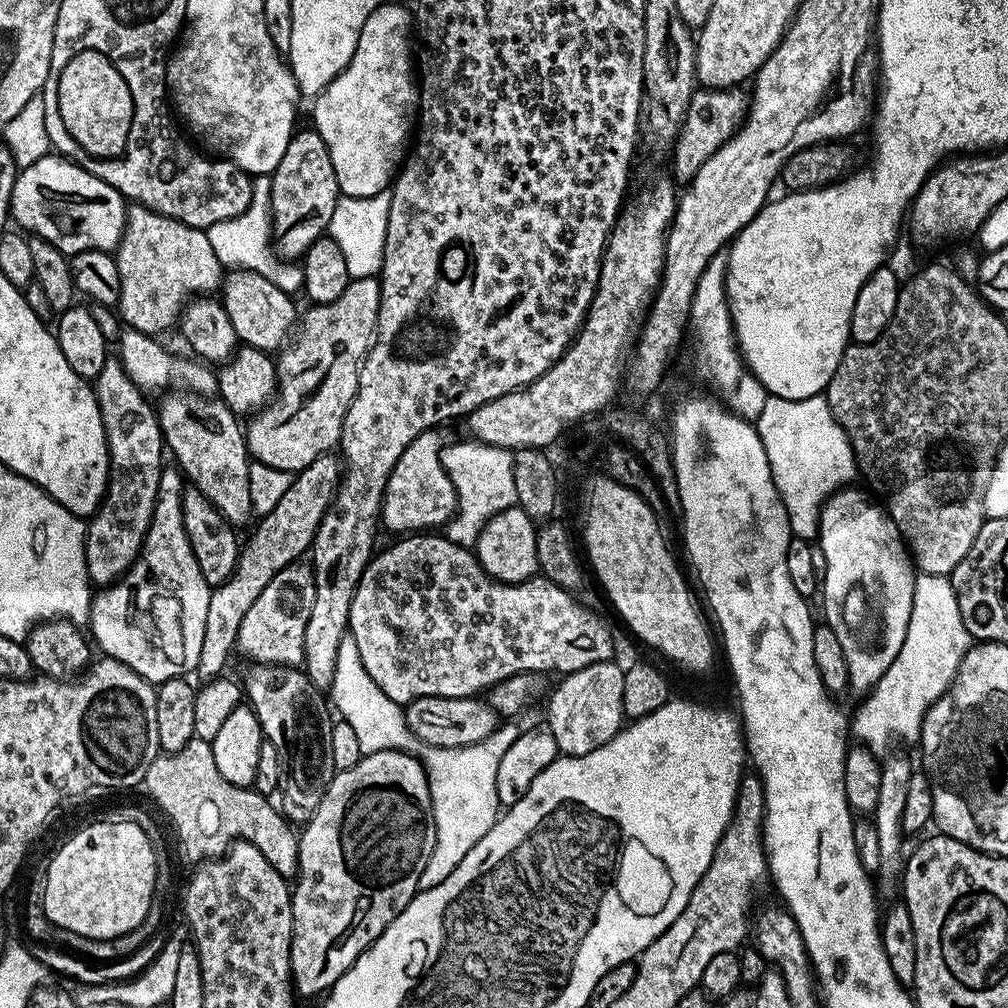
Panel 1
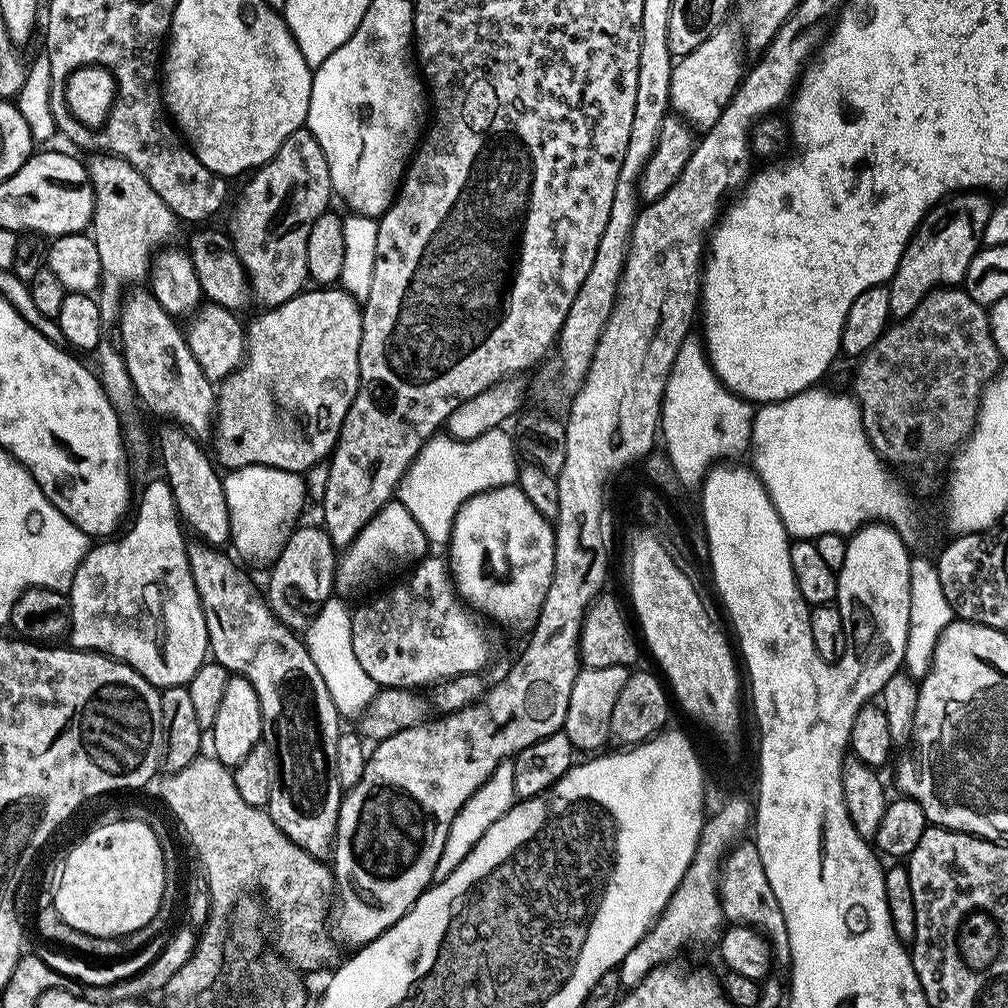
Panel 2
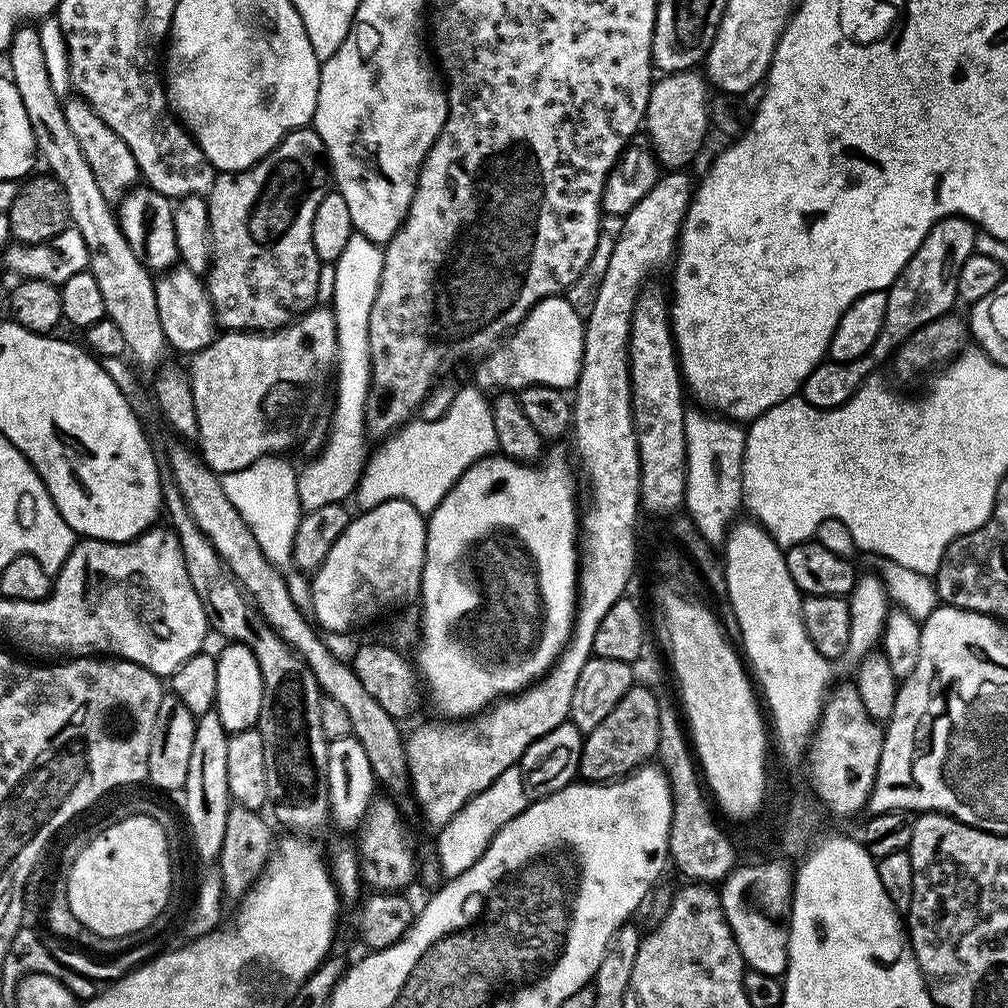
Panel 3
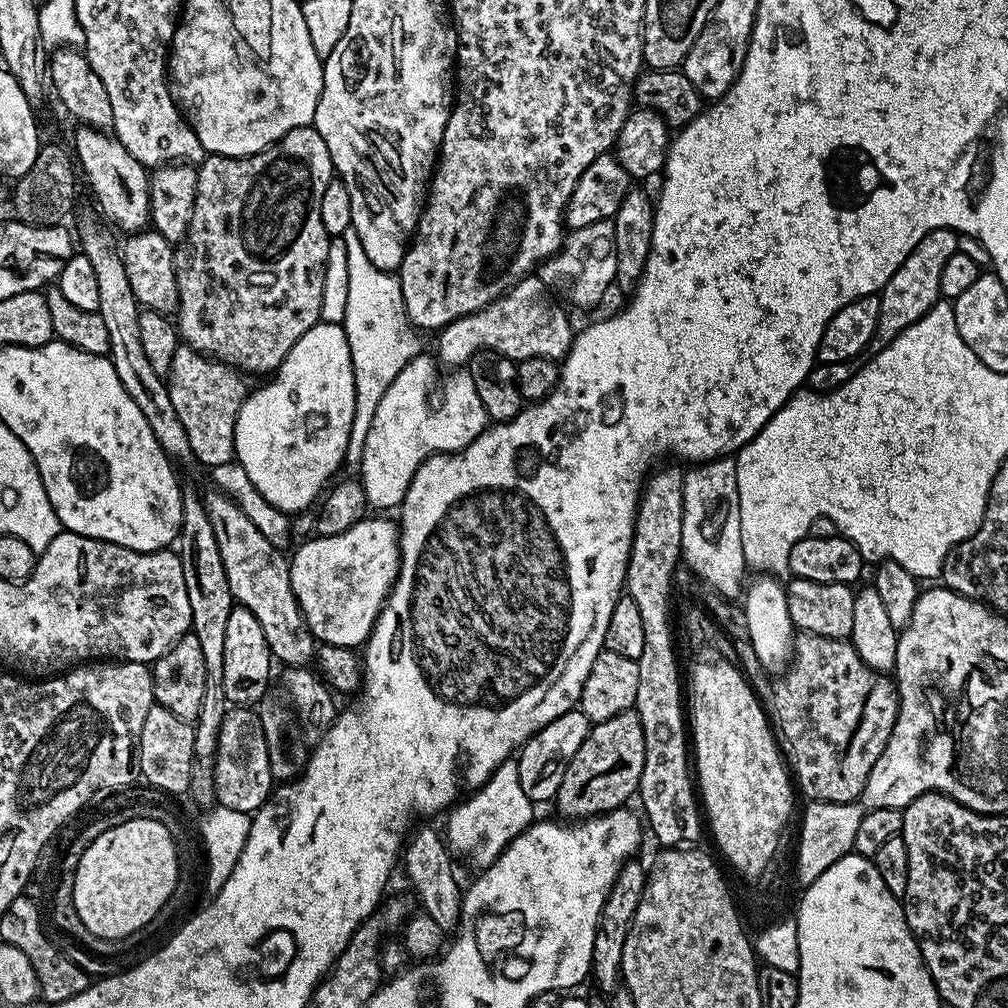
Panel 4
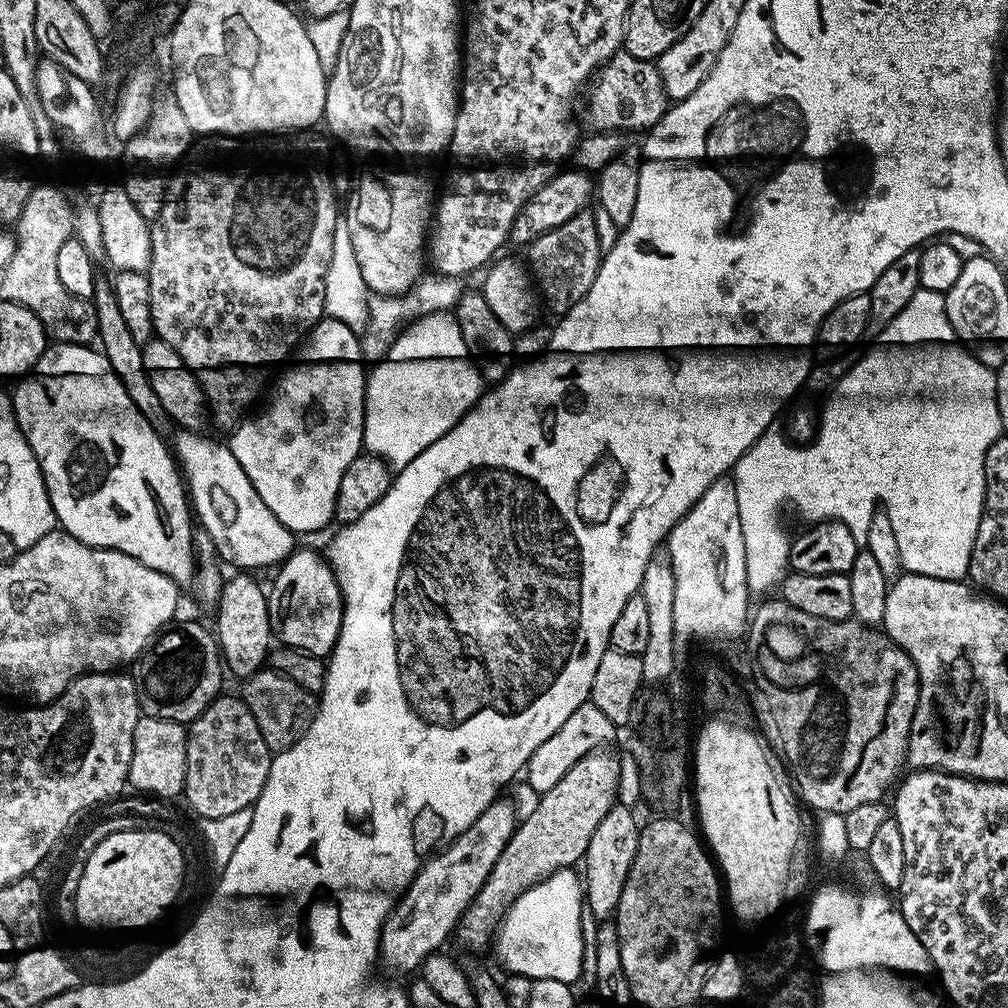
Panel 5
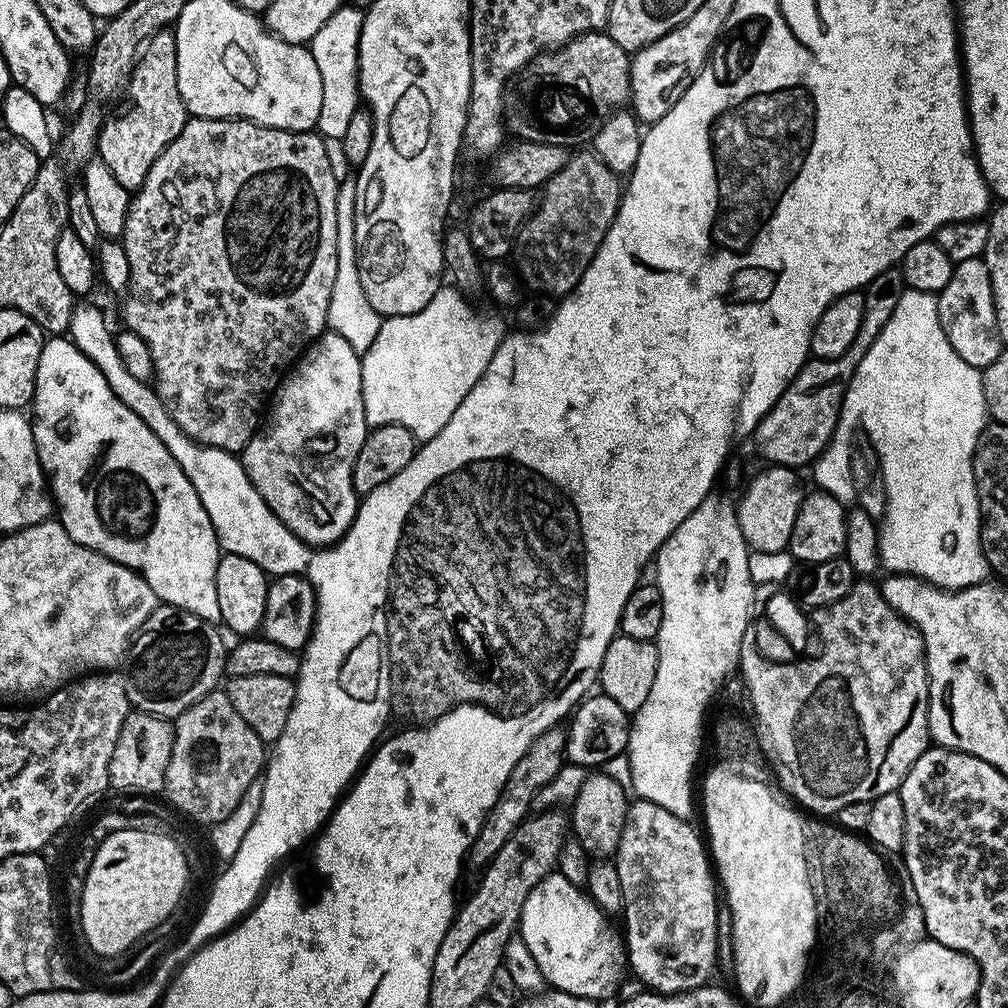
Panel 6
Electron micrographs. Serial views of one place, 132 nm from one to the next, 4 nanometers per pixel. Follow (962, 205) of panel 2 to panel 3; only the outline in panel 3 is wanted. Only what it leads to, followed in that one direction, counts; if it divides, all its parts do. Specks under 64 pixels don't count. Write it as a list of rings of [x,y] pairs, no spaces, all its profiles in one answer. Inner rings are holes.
[[[946,216],[939,220],[928,231],[926,238],[922,238],[918,250],[914,250],[910,262],[906,262],[896,281],[886,289],[886,318],[882,318],[882,330],[878,330],[874,346],[870,346],[870,350],[862,358],[854,358],[850,362],[825,359],[805,378],[802,399],[815,408],[842,406],[875,373],[872,371],[887,356],[889,359],[918,329],[949,315],[955,309],[952,307],[958,304],[956,291],[962,262],[966,262],[966,258],[975,253],[977,235],[977,225],[965,216]]]

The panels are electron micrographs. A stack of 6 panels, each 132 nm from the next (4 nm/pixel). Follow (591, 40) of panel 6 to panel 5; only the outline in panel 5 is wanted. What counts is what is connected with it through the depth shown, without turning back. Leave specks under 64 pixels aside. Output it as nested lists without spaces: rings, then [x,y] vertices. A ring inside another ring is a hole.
[[[623,50],[615,52],[609,60],[604,61],[591,85],[592,97],[588,100],[589,129],[593,133],[619,133],[624,128],[651,129],[662,115],[662,108],[656,105],[652,97],[652,87],[655,89],[657,84],[658,77],[651,63],[634,58]]]

